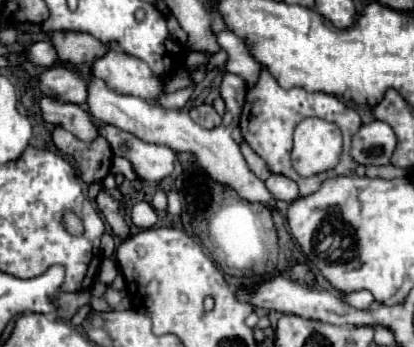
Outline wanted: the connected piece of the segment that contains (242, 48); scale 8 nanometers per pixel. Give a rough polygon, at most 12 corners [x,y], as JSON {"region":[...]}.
{"region":[[229,30],[217,42],[229,54],[227,72],[253,88],[261,66],[251,58],[245,42]]}

